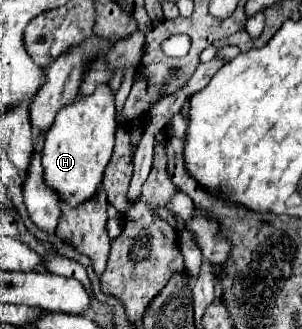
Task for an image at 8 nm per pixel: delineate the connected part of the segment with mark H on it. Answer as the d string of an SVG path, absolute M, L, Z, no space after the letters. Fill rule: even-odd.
M100 85L94 95L64 107L56 115L54 125L46 133L44 149L40 155L46 179L44 183L58 195L60 201L66 201L70 207L78 207L80 203L92 199L104 179L104 167L112 157L114 129L116 105L108 85Z

